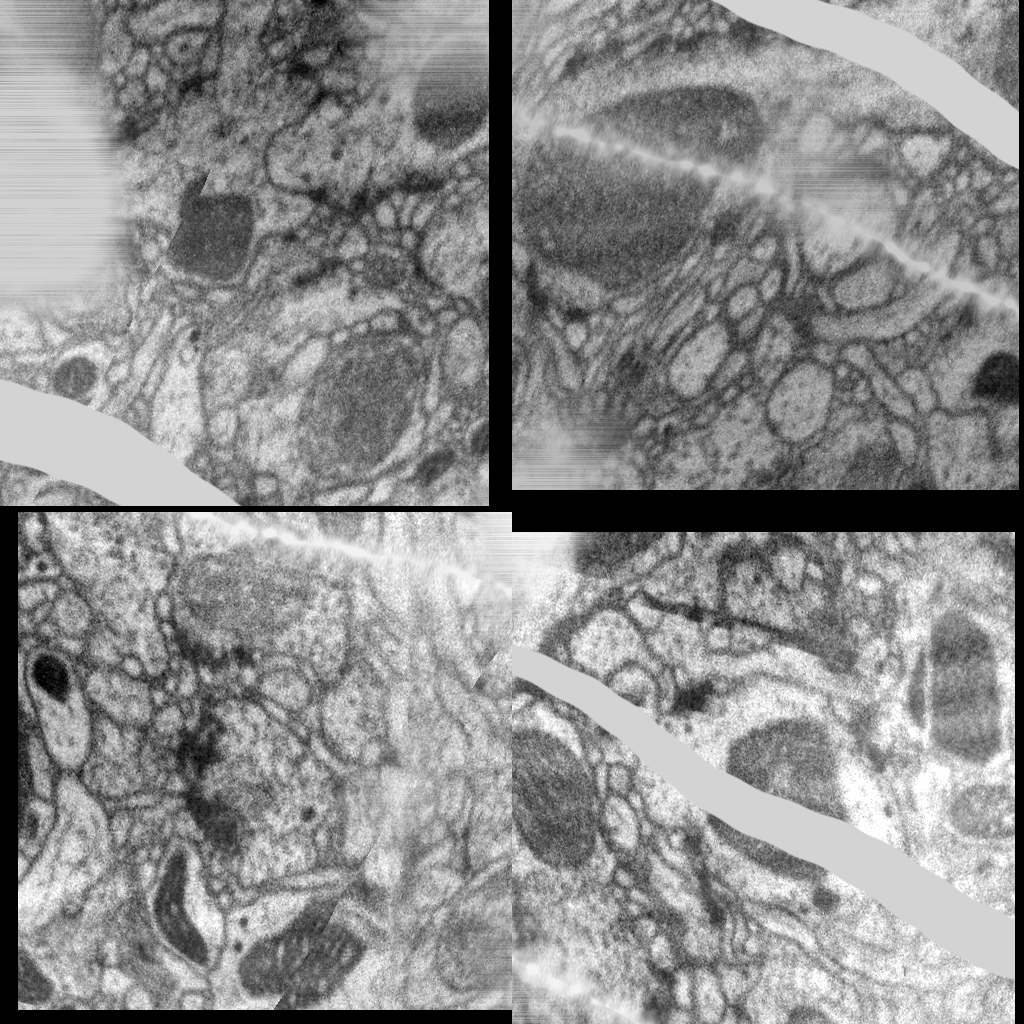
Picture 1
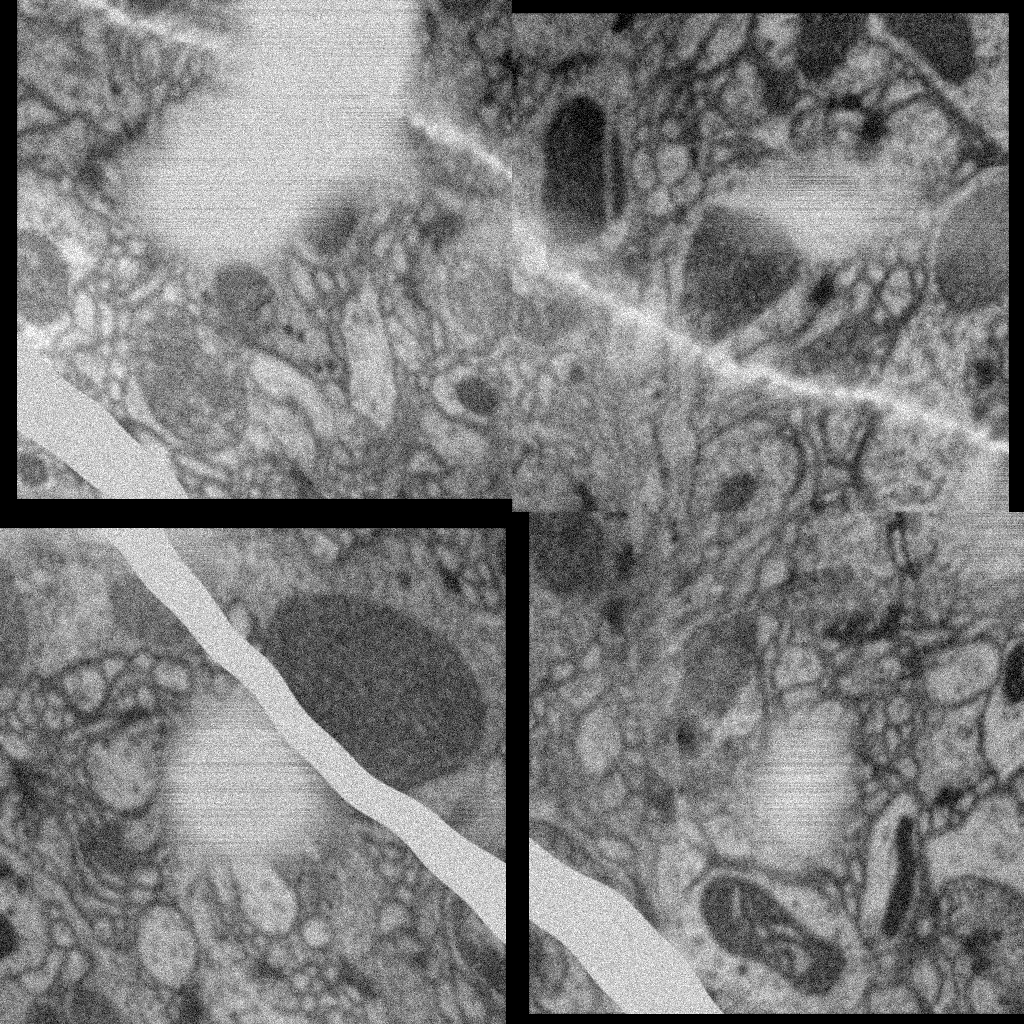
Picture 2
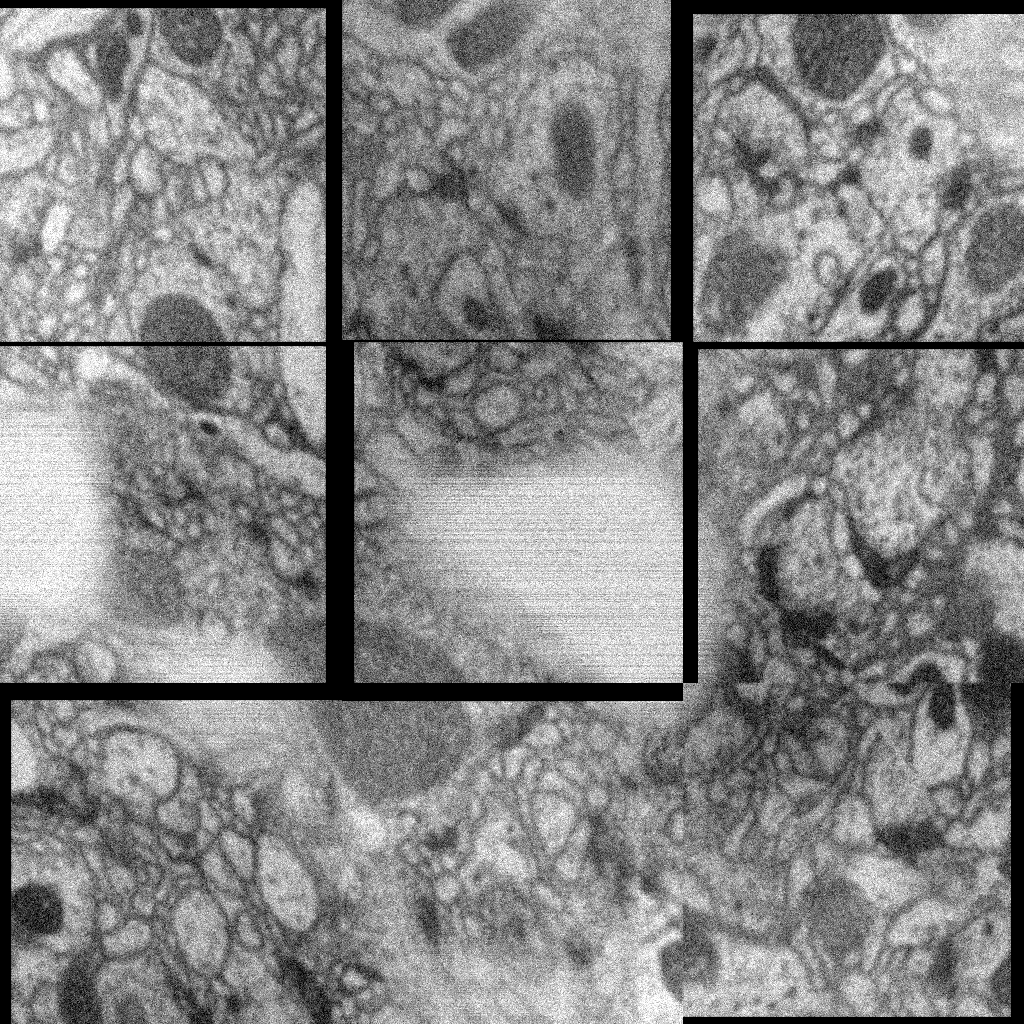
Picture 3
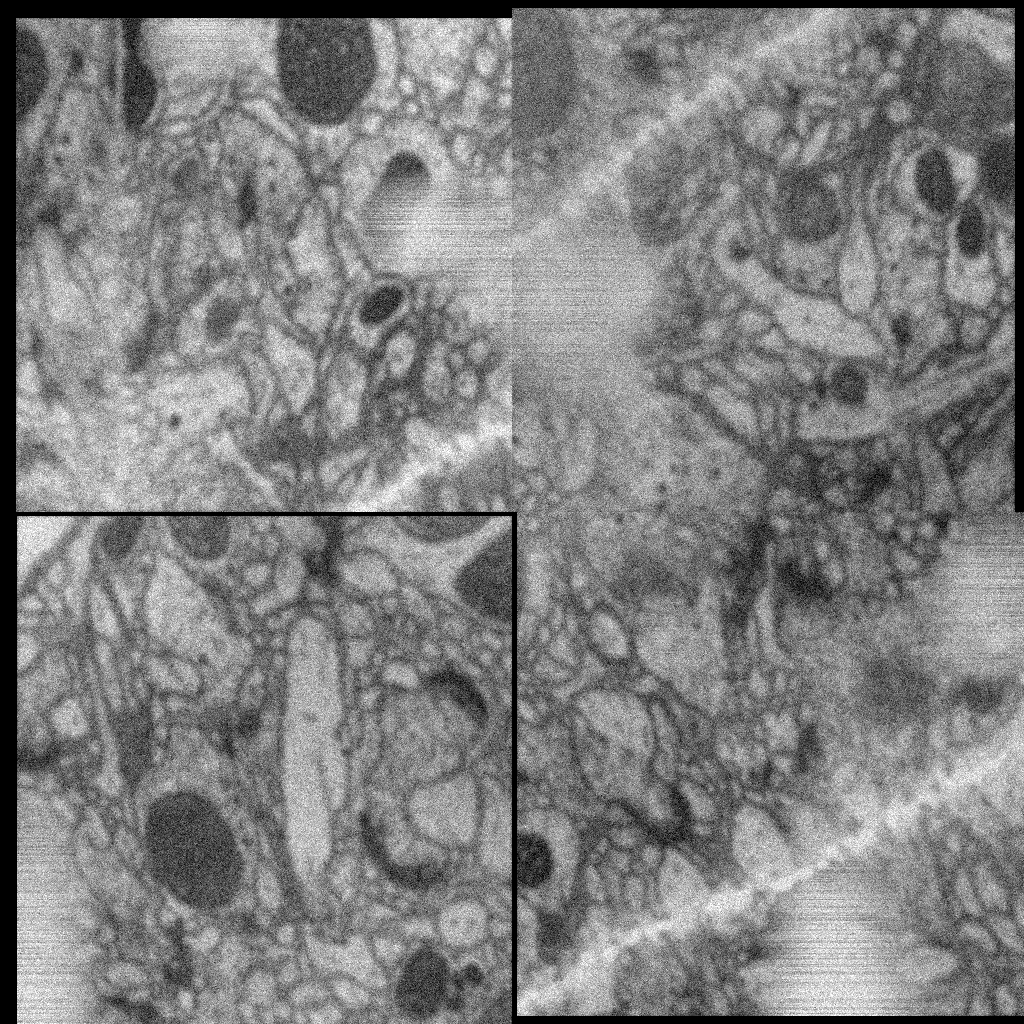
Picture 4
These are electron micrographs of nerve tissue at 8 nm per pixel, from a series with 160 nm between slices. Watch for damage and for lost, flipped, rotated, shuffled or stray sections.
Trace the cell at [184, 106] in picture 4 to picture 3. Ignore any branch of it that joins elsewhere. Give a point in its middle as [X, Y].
[733, 60]

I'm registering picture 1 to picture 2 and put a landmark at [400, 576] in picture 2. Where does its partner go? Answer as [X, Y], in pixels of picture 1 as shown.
[627, 64]

